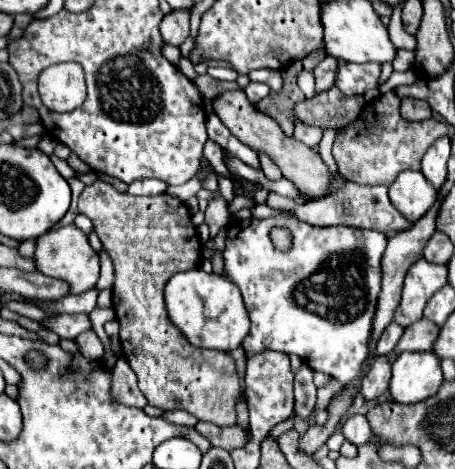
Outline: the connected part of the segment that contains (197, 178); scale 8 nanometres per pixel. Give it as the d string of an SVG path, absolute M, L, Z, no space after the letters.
M197 172L193 178L182 185L169 186L167 193L179 198L182 202L185 202L192 196L195 196L196 193L202 189L202 176L203 173Z

